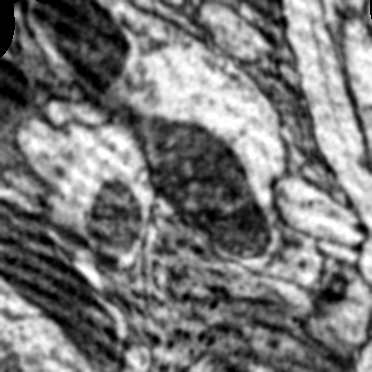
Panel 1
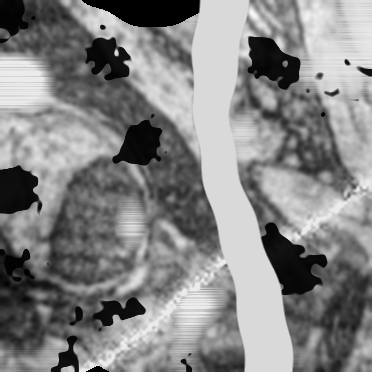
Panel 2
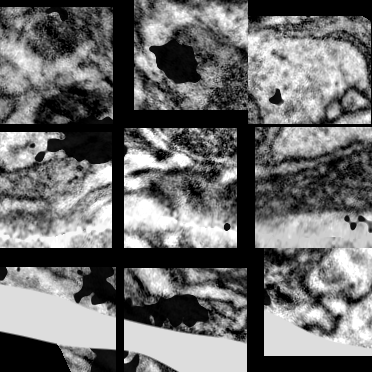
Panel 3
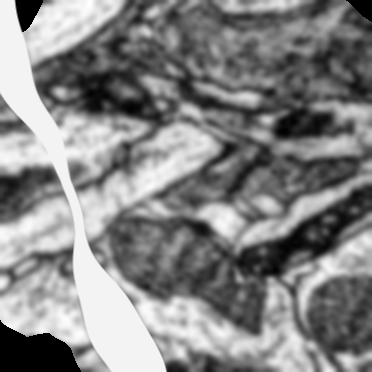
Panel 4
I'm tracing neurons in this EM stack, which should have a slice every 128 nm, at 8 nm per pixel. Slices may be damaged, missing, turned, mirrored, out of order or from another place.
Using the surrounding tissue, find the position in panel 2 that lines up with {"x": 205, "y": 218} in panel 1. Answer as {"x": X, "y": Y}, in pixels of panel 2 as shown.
{"x": 182, "y": 214}

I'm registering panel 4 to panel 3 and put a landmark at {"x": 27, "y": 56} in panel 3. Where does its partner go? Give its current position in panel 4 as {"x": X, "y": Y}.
{"x": 363, "y": 290}

